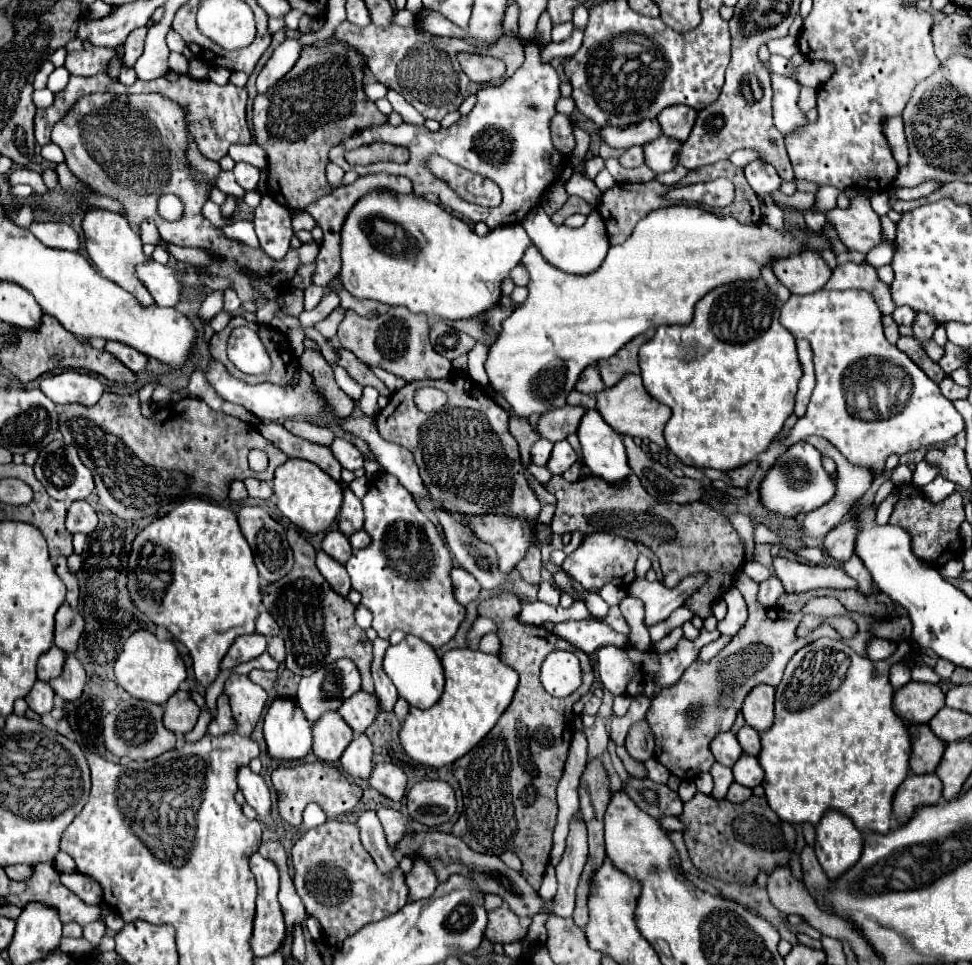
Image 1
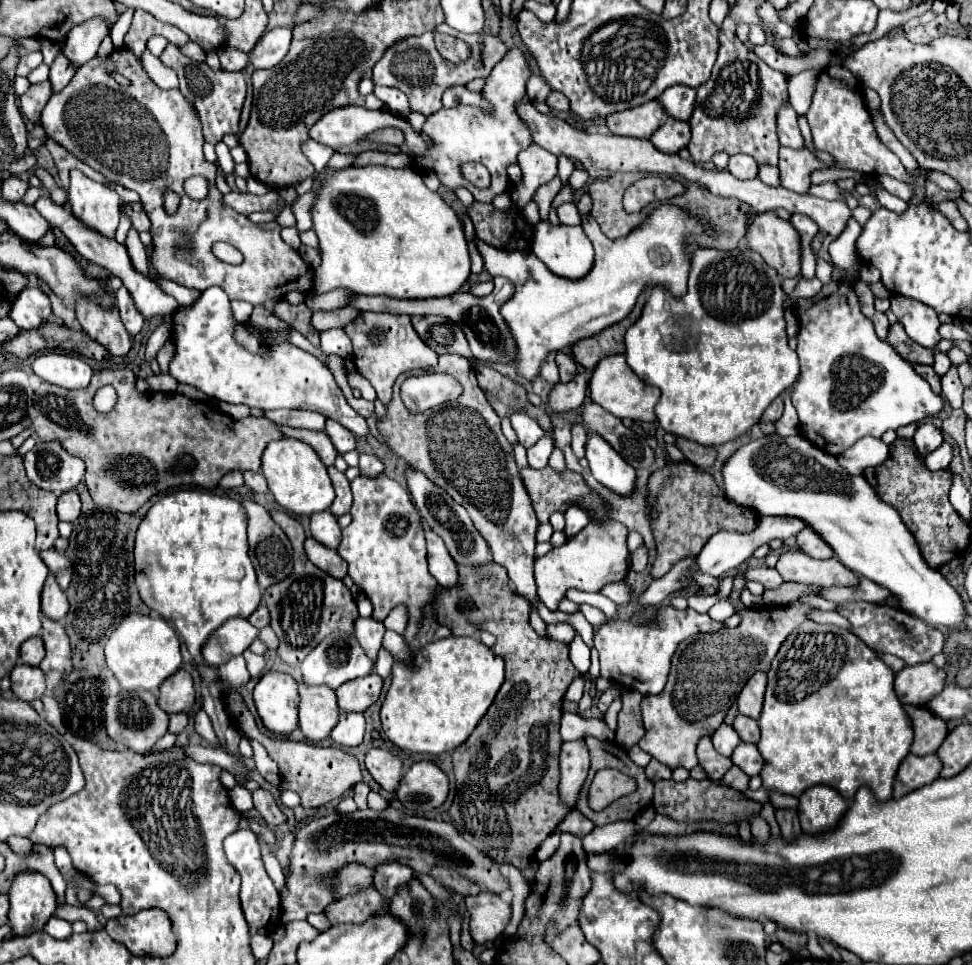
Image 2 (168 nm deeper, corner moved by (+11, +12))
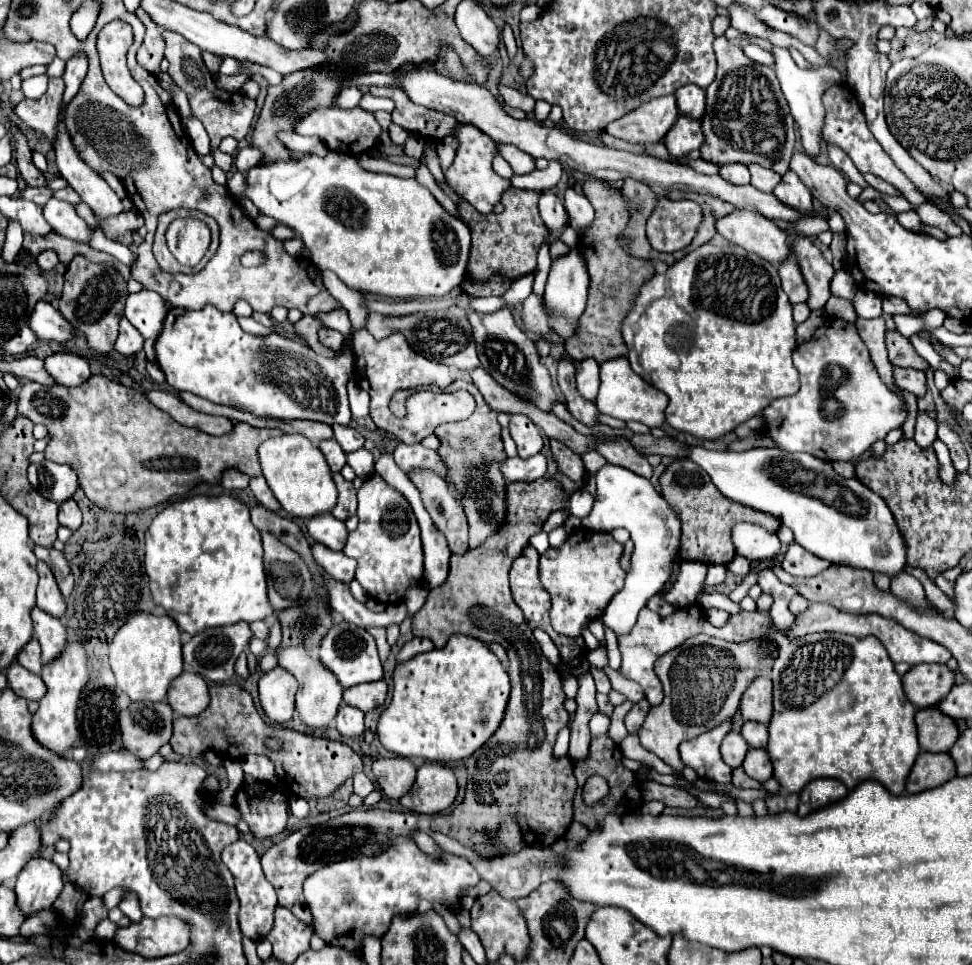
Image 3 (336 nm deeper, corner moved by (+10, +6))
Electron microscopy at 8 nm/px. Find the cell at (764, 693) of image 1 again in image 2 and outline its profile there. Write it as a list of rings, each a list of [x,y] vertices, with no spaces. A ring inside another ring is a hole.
[[[756,672],[742,692],[738,694],[738,710],[740,714],[746,714],[750,718],[758,718],[762,712],[762,700],[764,700],[764,690],[766,690],[766,674]]]

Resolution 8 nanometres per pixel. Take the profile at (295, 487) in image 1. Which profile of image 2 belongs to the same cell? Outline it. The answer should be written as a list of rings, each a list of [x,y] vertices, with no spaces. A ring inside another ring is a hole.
[[[280,438],[266,446],[262,456],[262,474],[268,480],[268,488],[274,494],[274,500],[290,514],[310,516],[322,510],[328,510],[334,500],[334,488],[328,478],[326,466],[320,462],[318,454],[304,442],[292,438]]]

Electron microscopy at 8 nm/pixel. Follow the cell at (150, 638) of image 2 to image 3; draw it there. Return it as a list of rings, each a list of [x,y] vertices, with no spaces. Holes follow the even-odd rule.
[[[149,612],[133,614],[113,636],[109,646],[109,662],[117,678],[117,688],[133,702],[165,700],[169,684],[183,672],[179,626],[169,616],[155,616]]]

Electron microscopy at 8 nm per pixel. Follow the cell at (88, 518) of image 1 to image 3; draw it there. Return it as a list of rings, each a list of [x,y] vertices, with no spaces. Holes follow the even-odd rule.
[[[67,500],[59,506],[59,524],[71,530],[77,530],[81,526],[81,510],[75,500]]]

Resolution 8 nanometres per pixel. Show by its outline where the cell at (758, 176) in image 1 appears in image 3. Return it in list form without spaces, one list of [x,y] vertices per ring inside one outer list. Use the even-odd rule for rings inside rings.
[[[723,164],[719,174],[731,184],[749,184],[749,170],[745,164]]]

